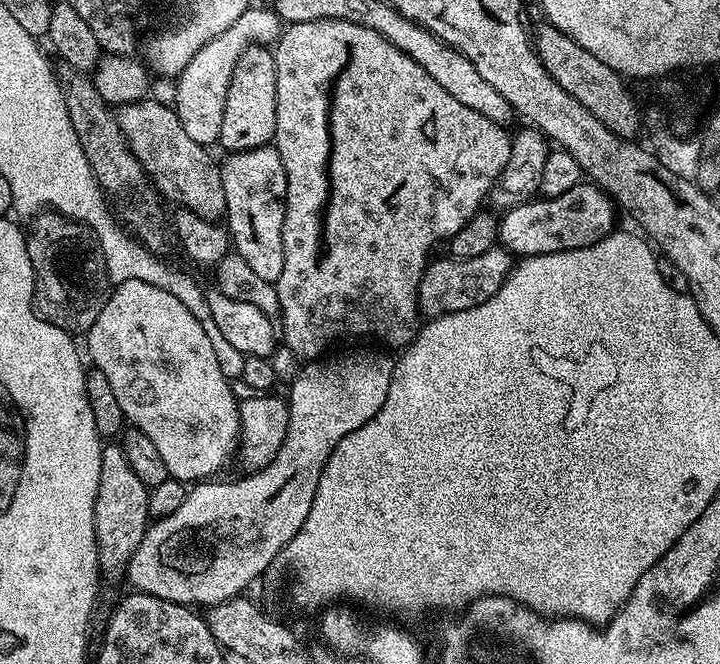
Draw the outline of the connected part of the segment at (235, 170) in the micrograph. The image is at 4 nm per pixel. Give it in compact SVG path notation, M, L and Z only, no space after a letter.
M275 146L229 152L220 164L220 177L226 194L226 227L231 247L261 276L275 284L282 274L284 247L284 203L286 170Z

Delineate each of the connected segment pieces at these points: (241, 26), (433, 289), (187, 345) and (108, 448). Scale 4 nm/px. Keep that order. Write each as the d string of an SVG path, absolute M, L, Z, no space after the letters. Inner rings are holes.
M250 6L242 14L242 18L236 19L234 26L222 30L216 38L210 38L182 74L175 77L176 101L174 107L178 114L178 122L186 130L187 136L194 138L194 142L205 146L212 146L219 141L222 130L222 114L226 111L226 90L230 90L230 78L234 74L234 66L242 50L246 50L252 44L265 46L275 45L280 39L282 21L271 7L256 8Z
M499 246L486 250L486 254L477 254L474 258L443 259L433 259L429 263L416 291L419 311L423 315L425 312L425 317L428 318L454 314L458 310L470 310L482 302L486 302L486 298L490 298L500 289L504 284L504 279L514 267L512 253Z
M122 282L115 285L111 289L107 302L102 306L98 318L94 318L94 322L88 328L86 339L88 339L87 359L89 361L92 359L91 363L100 368L102 374L106 374L106 378L114 390L114 398L118 398L118 406L122 406L125 421L131 427L142 430L142 434L146 434L146 438L150 438L150 442L154 442L159 456L162 457L162 462L166 462L166 470L171 479L204 482L223 473L220 471L227 466L228 459L235 454L236 443L240 440L242 408L238 402L236 405L236 396L232 393L233 385L224 377L218 366L218 354L214 354L214 345L210 343L206 330L202 330L202 322L198 322L198 318L194 318L194 314L190 314L190 310L186 310L186 306L182 306L182 302L178 302L178 298L174 298L174 294L170 294L166 290L158 290L158 286L150 286L146 282Z
M108 442L100 449L102 454L102 474L98 474L98 494L94 498L94 530L100 559L100 571L105 577L116 580L125 575L132 556L145 543L144 535L148 532L150 517L148 515L148 487L134 474L134 466L126 458L123 447L116 442Z

